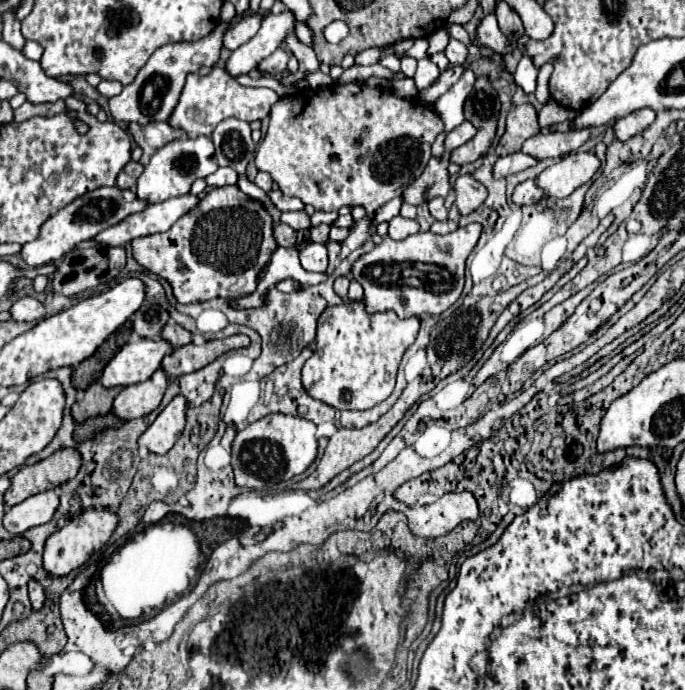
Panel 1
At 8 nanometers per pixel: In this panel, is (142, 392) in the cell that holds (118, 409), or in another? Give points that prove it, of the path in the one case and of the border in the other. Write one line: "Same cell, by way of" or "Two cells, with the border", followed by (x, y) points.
Same cell, by way of (130, 402)

